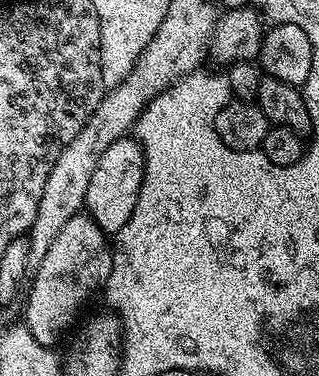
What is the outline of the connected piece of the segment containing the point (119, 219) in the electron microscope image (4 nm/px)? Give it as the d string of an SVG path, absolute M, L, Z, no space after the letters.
M126 136L115 140L111 148L107 148L103 156L99 156L99 164L95 164L95 172L91 172L91 184L87 184L84 205L98 230L104 230L109 236L120 235L123 224L129 223L137 213L144 175L145 153L136 137Z

